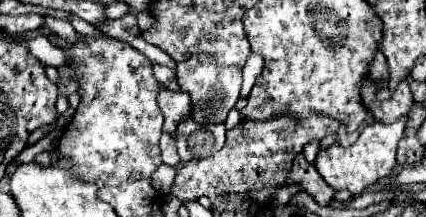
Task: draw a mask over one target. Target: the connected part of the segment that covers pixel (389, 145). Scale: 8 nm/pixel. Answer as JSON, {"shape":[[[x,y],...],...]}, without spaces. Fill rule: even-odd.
{"shape":[[[407,116],[395,120],[393,124],[373,122],[363,128],[363,132],[359,134],[359,140],[353,146],[341,148],[339,144],[333,144],[327,150],[319,150],[315,160],[317,172],[333,190],[349,190],[353,196],[359,196],[365,188],[373,186],[381,178],[387,178],[391,170],[397,166],[395,154],[397,154],[397,144],[403,138],[405,122],[407,122]]]}

